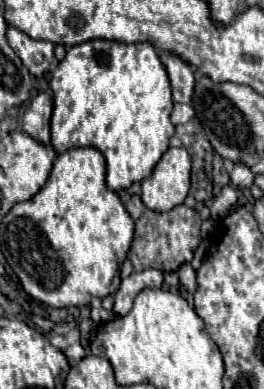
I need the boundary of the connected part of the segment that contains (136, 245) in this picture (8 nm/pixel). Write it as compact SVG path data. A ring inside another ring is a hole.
M133 195L125 207L135 221L135 237L127 255L135 271L143 271L149 267L155 267L159 271L177 271L183 263L189 263L193 259L193 253L201 239L201 231L199 231L201 217L195 209L177 205L167 213L155 213L143 205L139 195Z

